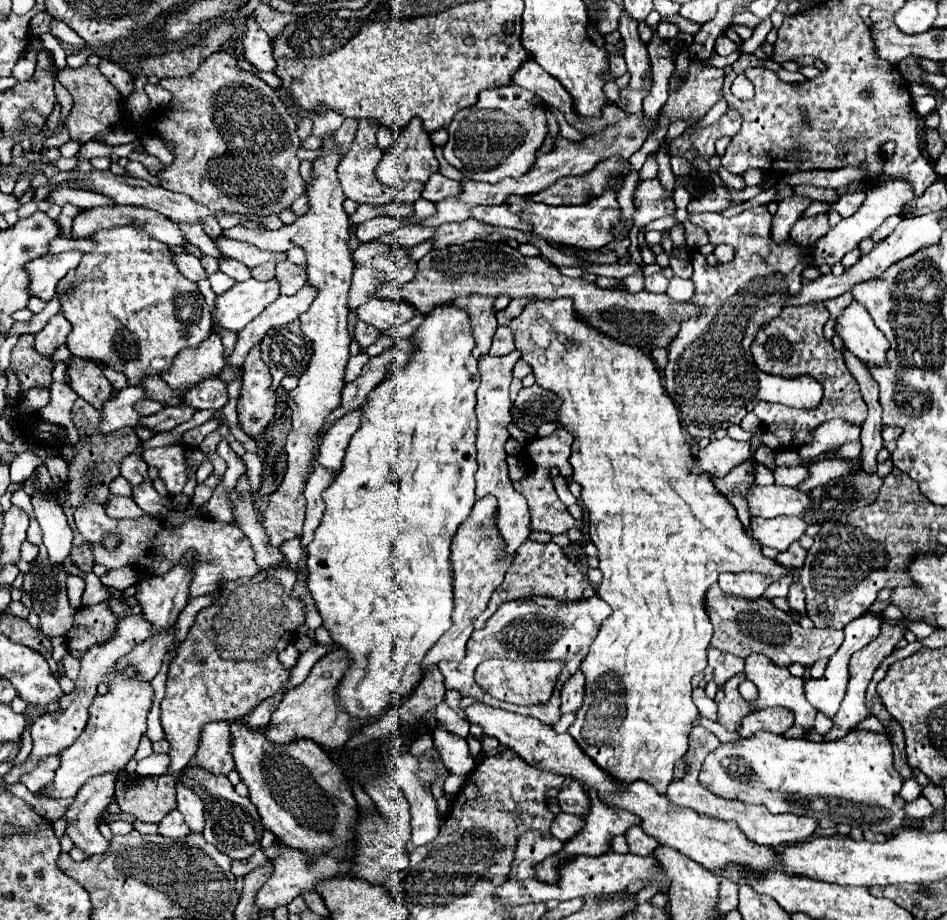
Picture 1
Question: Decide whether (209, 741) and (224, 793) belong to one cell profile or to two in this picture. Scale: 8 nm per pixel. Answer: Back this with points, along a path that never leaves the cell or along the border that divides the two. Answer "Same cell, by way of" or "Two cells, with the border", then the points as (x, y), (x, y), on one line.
Two cells, with the border (195, 759), (197, 760), (197, 763), (200, 765), (200, 768), (203, 768), (206, 772), (211, 772), (218, 776), (227, 775)

